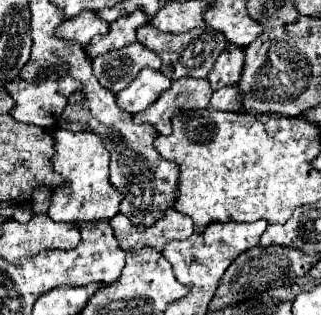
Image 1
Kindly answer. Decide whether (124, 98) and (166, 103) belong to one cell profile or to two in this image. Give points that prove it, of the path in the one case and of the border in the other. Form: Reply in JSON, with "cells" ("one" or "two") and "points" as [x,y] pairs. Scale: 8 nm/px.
{"cells":"two","points":[[133,115],[144,112],[151,104],[154,104],[157,98],[171,87],[172,81]]}

